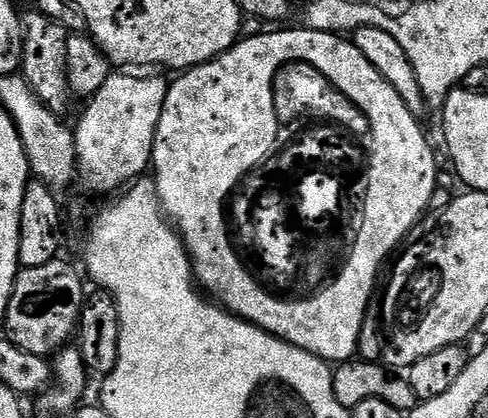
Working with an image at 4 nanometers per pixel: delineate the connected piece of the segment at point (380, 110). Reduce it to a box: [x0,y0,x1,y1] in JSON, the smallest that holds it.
[152,27,438,363]

